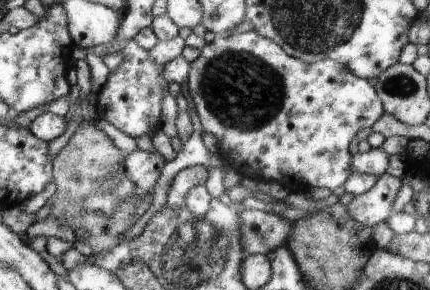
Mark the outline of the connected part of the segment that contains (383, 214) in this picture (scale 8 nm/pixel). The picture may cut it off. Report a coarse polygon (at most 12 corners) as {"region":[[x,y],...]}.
{"region":[[385,173],[346,206],[355,222],[372,227],[395,214],[403,186]]}

